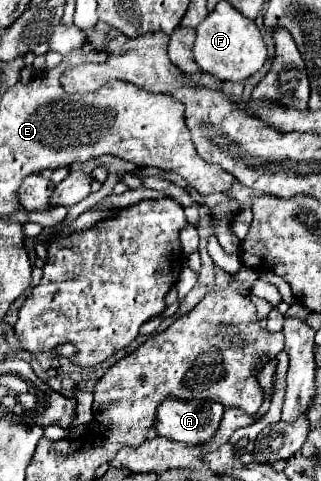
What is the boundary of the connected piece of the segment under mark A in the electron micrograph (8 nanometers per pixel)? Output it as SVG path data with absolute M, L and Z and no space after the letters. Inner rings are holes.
M163 401L153 427L171 441L197 445L217 431L223 409L217 401Z

